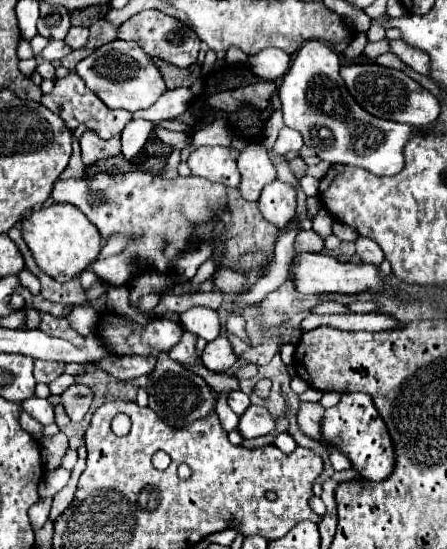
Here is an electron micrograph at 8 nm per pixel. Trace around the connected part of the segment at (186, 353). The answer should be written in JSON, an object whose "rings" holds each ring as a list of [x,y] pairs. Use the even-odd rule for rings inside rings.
{"rings":[[[184,331],[182,335],[182,341],[170,351],[170,357],[182,365],[202,365],[196,349],[194,349],[194,343],[196,343],[196,335],[192,335],[190,331]]]}

